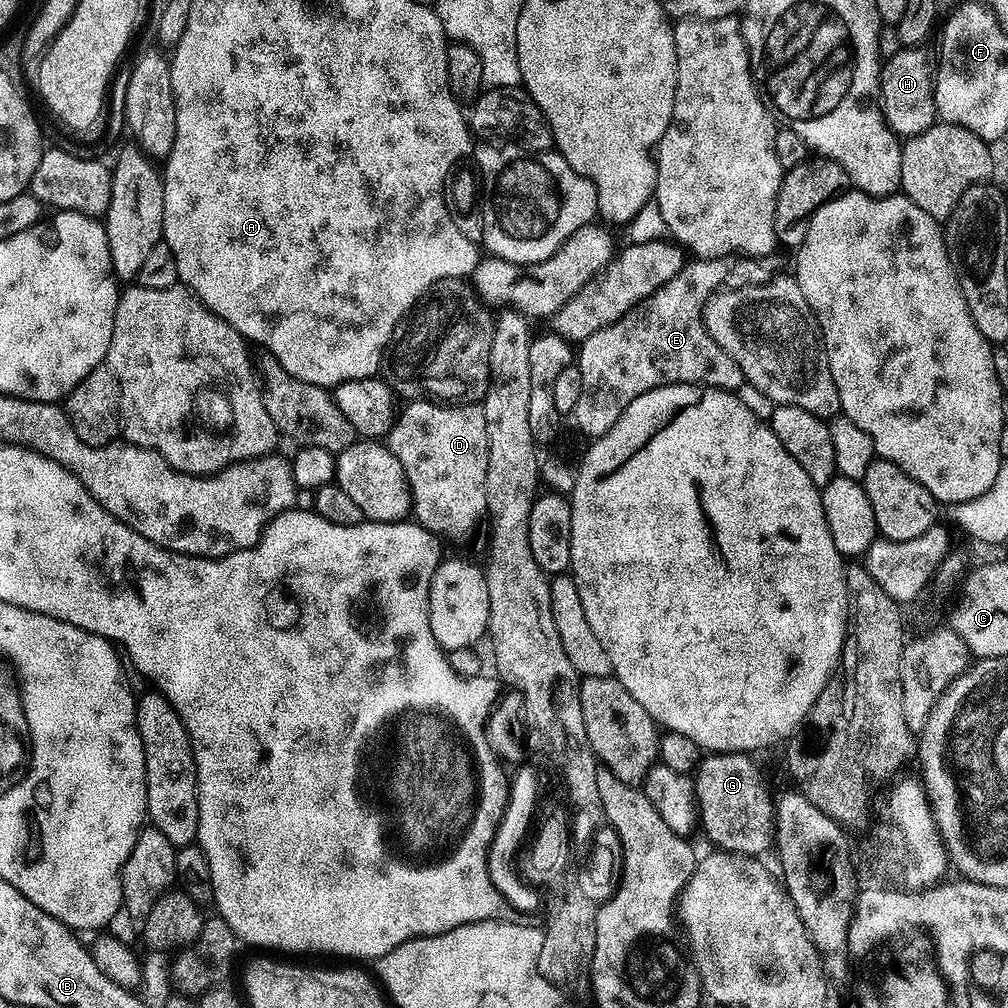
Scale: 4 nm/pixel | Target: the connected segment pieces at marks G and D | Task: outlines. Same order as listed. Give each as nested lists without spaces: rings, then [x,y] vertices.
[[[717,752],[708,754],[696,765],[694,785],[696,787],[696,810],[698,824],[708,835],[708,840],[721,852],[735,852],[742,856],[763,857],[763,852],[773,847],[773,797],[768,797],[764,776],[756,769],[751,755],[742,752]]]
[[[416,398],[392,421],[386,437],[389,450],[402,462],[412,491],[415,523],[446,537],[454,532],[468,532],[485,519],[486,466],[488,435],[486,418],[480,404],[445,406],[428,398]]]

